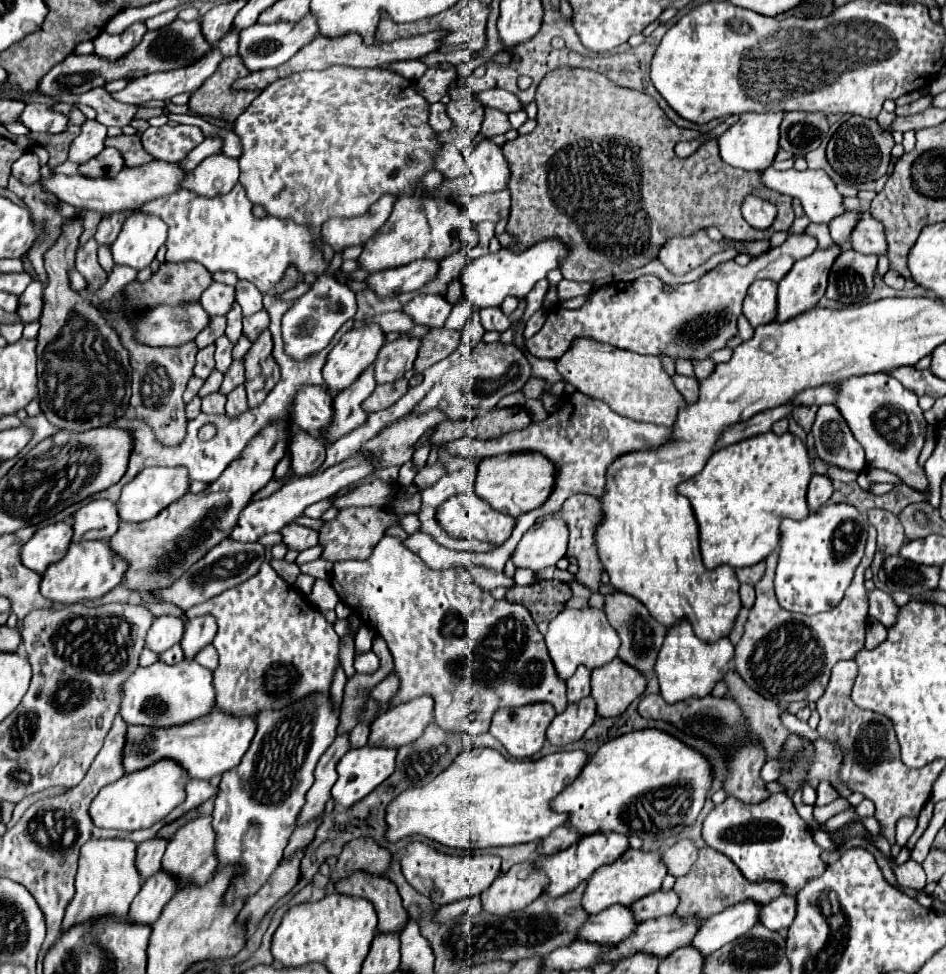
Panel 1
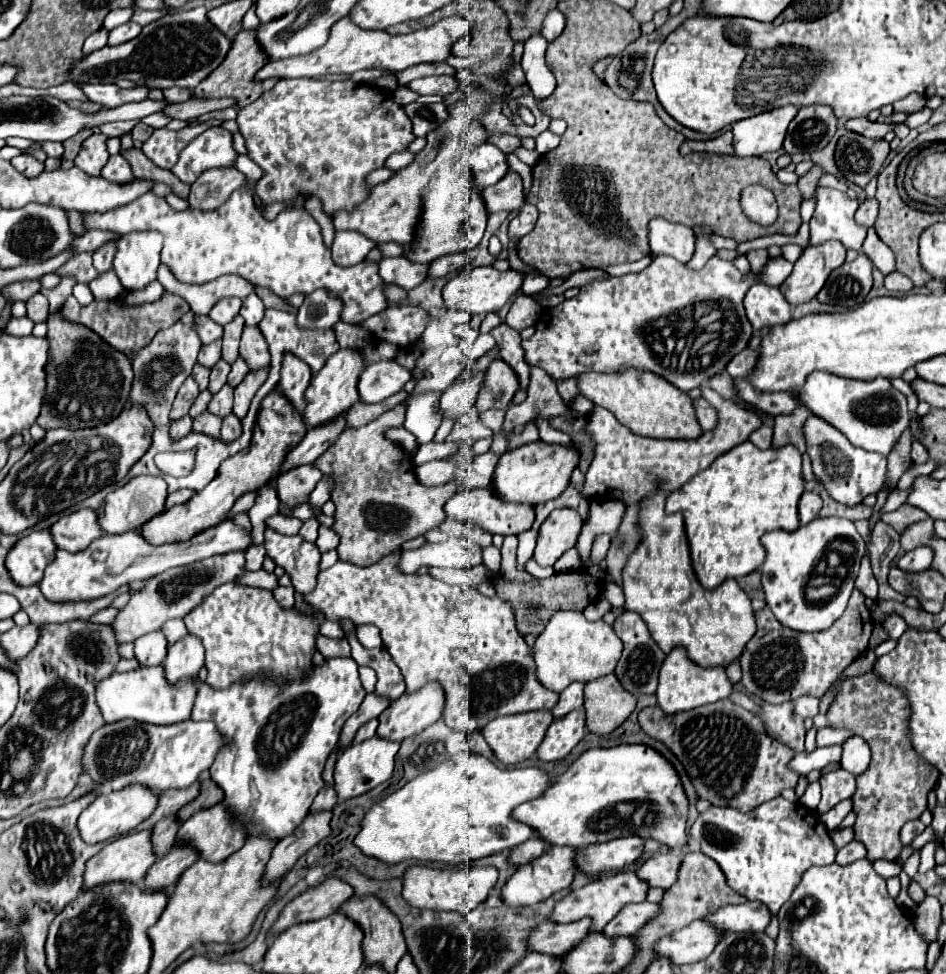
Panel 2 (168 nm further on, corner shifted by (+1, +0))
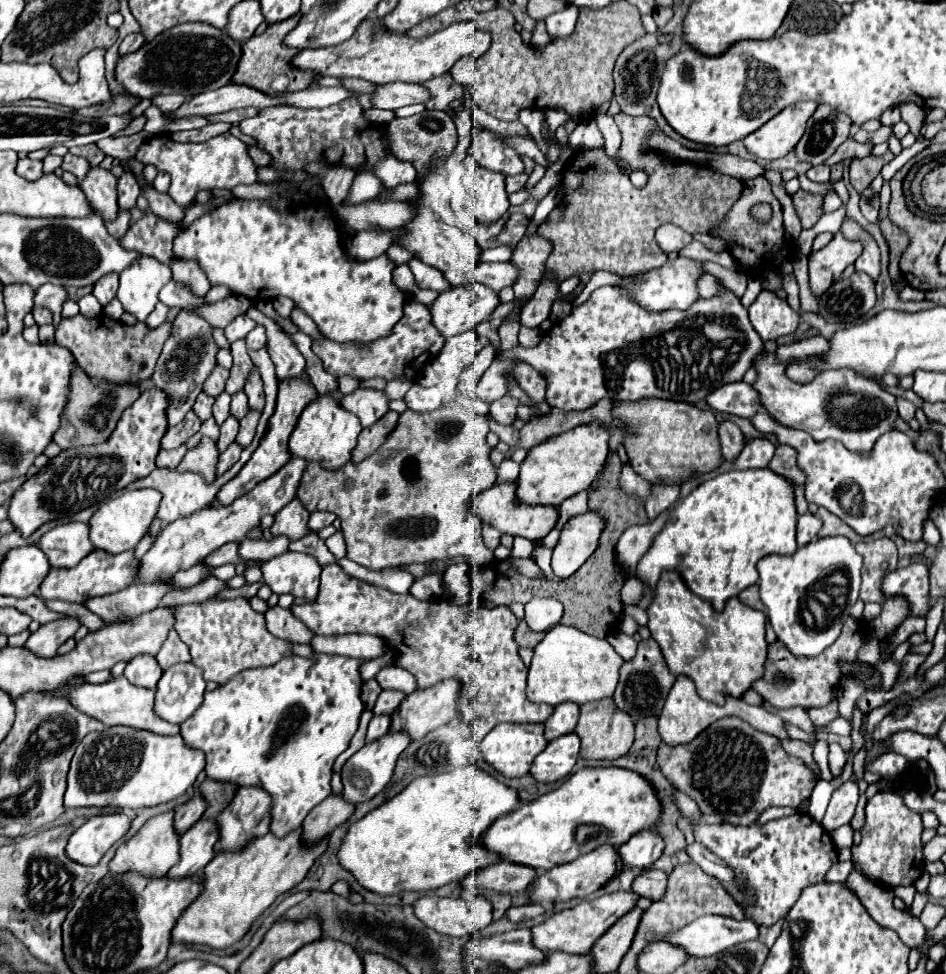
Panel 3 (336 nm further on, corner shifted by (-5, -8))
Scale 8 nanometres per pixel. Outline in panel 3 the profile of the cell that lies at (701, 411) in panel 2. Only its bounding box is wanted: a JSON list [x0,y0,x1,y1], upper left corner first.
[718,421,742,461]

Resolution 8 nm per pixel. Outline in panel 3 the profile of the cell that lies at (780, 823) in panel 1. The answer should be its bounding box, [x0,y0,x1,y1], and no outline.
[694,813,838,925]

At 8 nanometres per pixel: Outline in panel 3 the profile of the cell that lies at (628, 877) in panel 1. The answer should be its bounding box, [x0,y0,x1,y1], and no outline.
[532,891,638,955]

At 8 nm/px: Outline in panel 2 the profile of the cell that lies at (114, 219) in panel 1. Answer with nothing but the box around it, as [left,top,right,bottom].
[94,243,116,273]

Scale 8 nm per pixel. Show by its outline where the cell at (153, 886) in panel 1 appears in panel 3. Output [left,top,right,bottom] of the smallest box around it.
[166,819,216,879]

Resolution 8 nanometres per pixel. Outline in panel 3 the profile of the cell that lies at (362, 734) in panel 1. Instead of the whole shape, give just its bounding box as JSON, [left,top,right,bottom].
[366,717,390,743]

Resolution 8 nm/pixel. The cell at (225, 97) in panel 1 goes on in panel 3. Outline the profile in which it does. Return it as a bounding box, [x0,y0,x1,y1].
[232,17,298,93]

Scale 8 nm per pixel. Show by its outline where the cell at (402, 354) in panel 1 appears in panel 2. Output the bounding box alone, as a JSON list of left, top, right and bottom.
[358,361,410,403]

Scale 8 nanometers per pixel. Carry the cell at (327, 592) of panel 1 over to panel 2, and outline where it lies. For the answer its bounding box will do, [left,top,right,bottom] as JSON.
[264,529,320,593]

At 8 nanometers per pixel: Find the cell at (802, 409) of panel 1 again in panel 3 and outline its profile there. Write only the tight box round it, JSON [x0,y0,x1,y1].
[770,445,806,485]

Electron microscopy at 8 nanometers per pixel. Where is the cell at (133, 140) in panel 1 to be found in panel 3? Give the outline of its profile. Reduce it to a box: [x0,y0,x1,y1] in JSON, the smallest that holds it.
[142,183,186,223]

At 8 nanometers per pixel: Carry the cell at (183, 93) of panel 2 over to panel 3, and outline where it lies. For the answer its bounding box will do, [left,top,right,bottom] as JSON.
[152,95,186,111]

